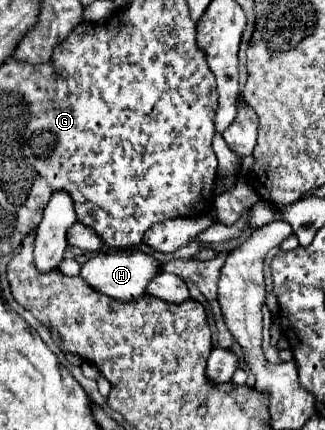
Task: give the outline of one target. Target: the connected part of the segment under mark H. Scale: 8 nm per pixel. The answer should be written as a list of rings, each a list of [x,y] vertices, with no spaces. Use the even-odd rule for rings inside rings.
[[[117,250],[99,254],[87,260],[81,268],[81,276],[85,282],[89,282],[89,286],[115,300],[137,300],[145,296],[145,286],[149,286],[149,278],[155,278],[155,274],[161,274],[161,264],[151,254],[141,250]]]

